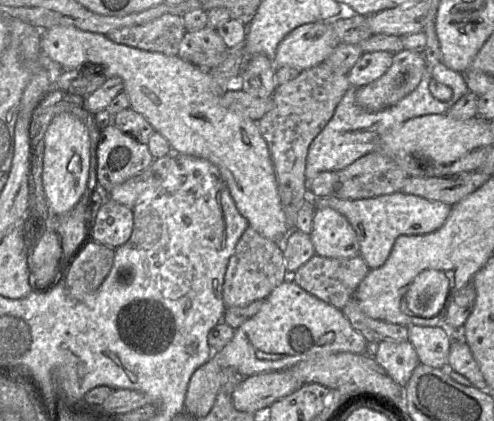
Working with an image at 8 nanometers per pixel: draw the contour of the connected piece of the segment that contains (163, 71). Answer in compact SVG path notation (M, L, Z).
M54 26L44 30L41 49L61 70L96 66L107 79L120 77L124 84L123 91L129 97L130 108L143 115L155 131L167 139L172 153L191 155L213 163L219 169L238 211L248 221L249 227L270 240L284 242L289 228L279 200L278 184L268 145L256 121L221 106L220 99L226 86L219 84L209 70L195 66L178 55L170 56L118 44L105 34L83 31L74 26Z

